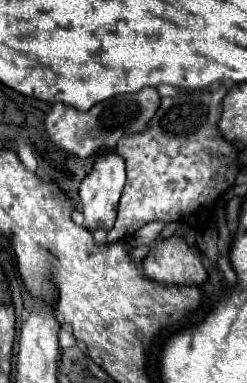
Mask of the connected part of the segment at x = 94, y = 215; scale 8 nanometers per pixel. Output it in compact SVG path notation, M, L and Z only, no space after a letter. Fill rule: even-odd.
M105 151L97 155L91 173L83 179L79 187L79 197L81 197L81 213L83 213L83 225L89 231L95 231L99 227L111 229L115 215L117 215L117 203L121 197L125 185L125 161L115 153L115 151Z

